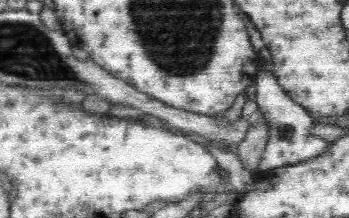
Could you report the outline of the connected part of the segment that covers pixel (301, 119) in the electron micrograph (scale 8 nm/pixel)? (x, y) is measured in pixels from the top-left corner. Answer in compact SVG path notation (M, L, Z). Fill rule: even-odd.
M258 72L254 83L256 85L255 101L258 105L258 112L262 113L262 116L268 120L268 139L264 155L262 155L262 160L258 165L258 173L304 163L304 161L316 159L328 151L328 141L320 138L320 136L310 134L310 128L314 124L313 116L280 87L272 72Z

